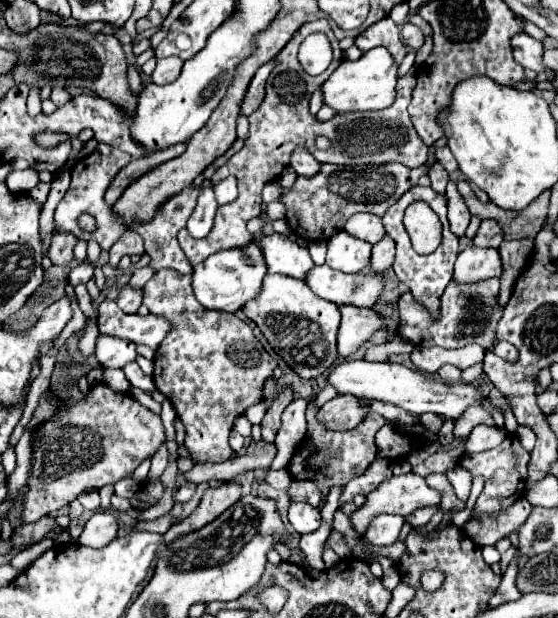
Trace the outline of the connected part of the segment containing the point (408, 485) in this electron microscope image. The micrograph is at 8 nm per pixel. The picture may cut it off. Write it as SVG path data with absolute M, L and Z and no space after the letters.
M405 474L405 476L393 476L391 480L385 480L377 490L373 490L369 496L367 496L367 502L365 506L361 506L359 510L355 510L351 514L351 522L353 522L353 528L359 532L359 534L365 534L369 522L379 516L379 514L399 514L399 516L409 516L411 512L423 508L423 506L439 506L441 504L441 492L435 492L435 488L431 488L425 478L417 476L417 474Z

